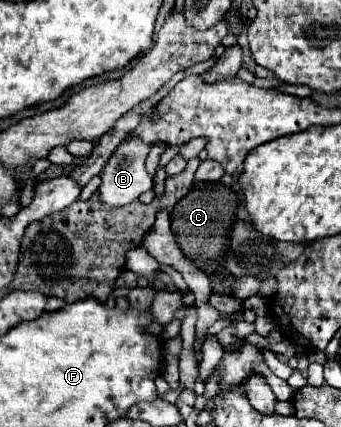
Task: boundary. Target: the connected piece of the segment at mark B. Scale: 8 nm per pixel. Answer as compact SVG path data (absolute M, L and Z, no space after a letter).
M126 141L116 147L102 169L102 203L126 205L152 189L152 177L144 169L148 151L150 147L142 141Z

